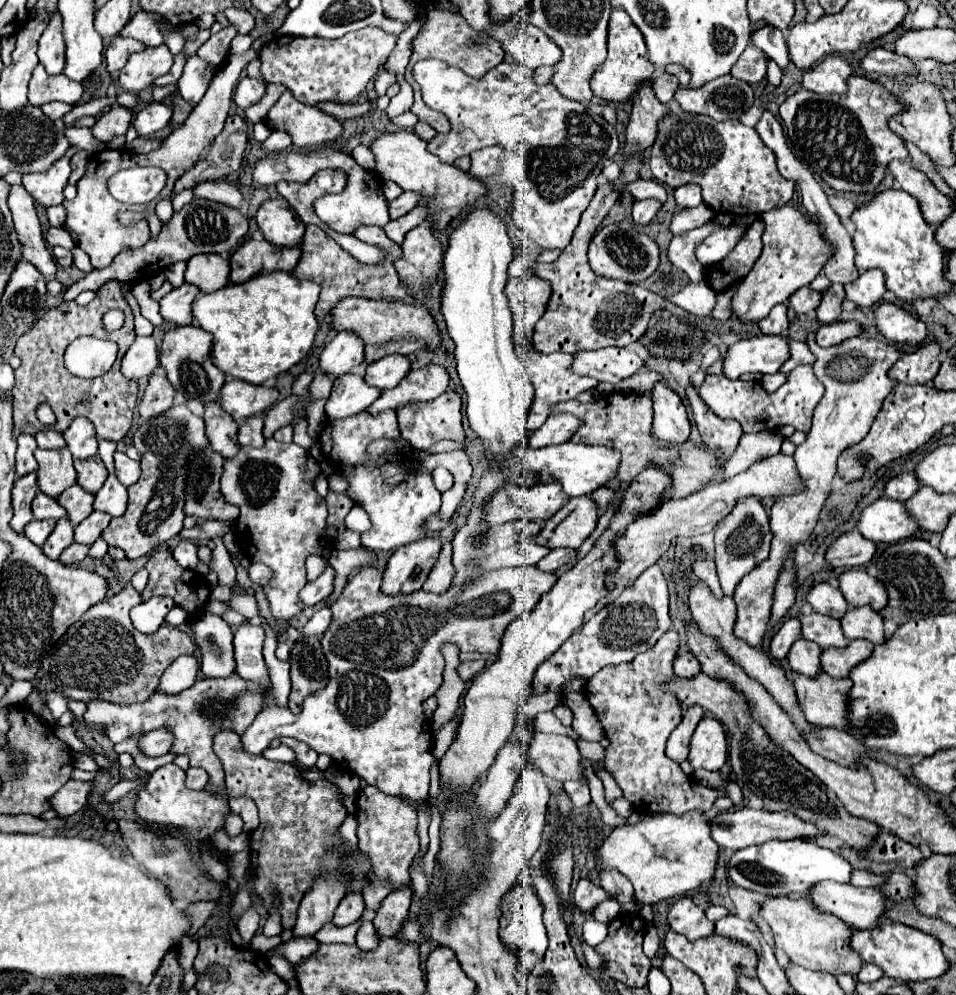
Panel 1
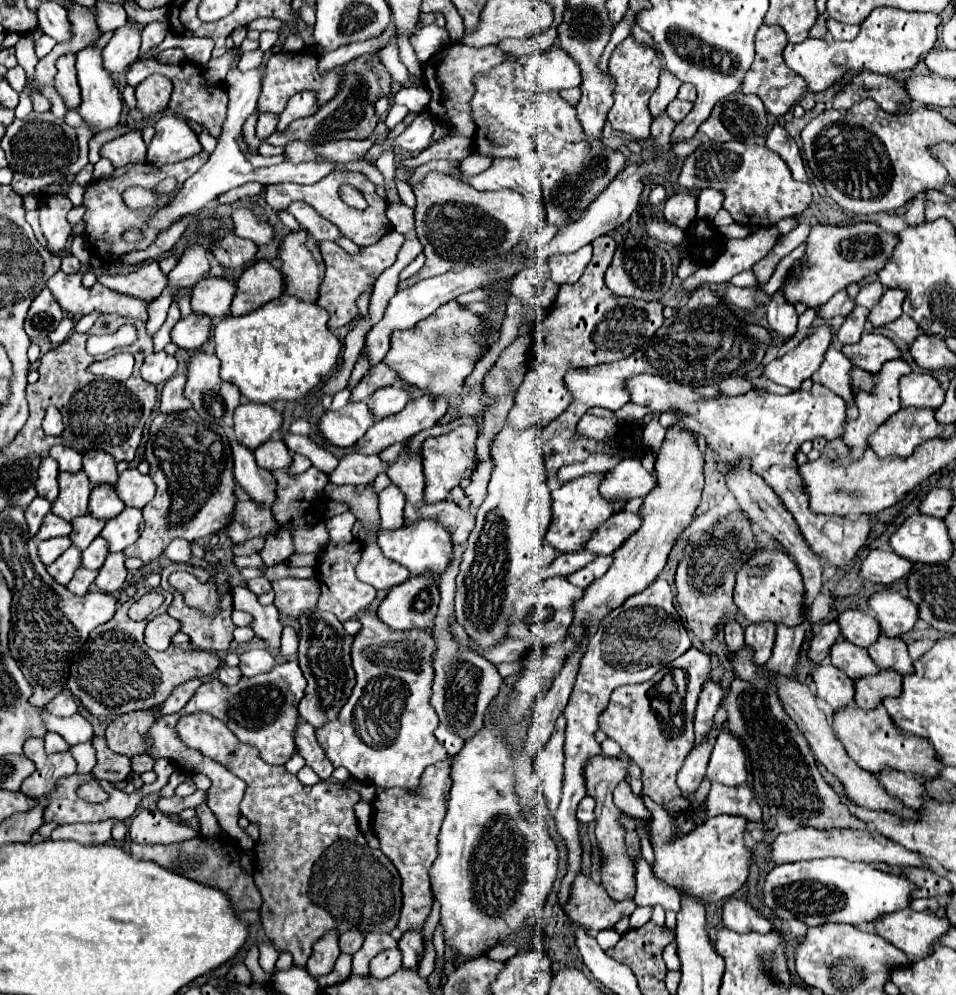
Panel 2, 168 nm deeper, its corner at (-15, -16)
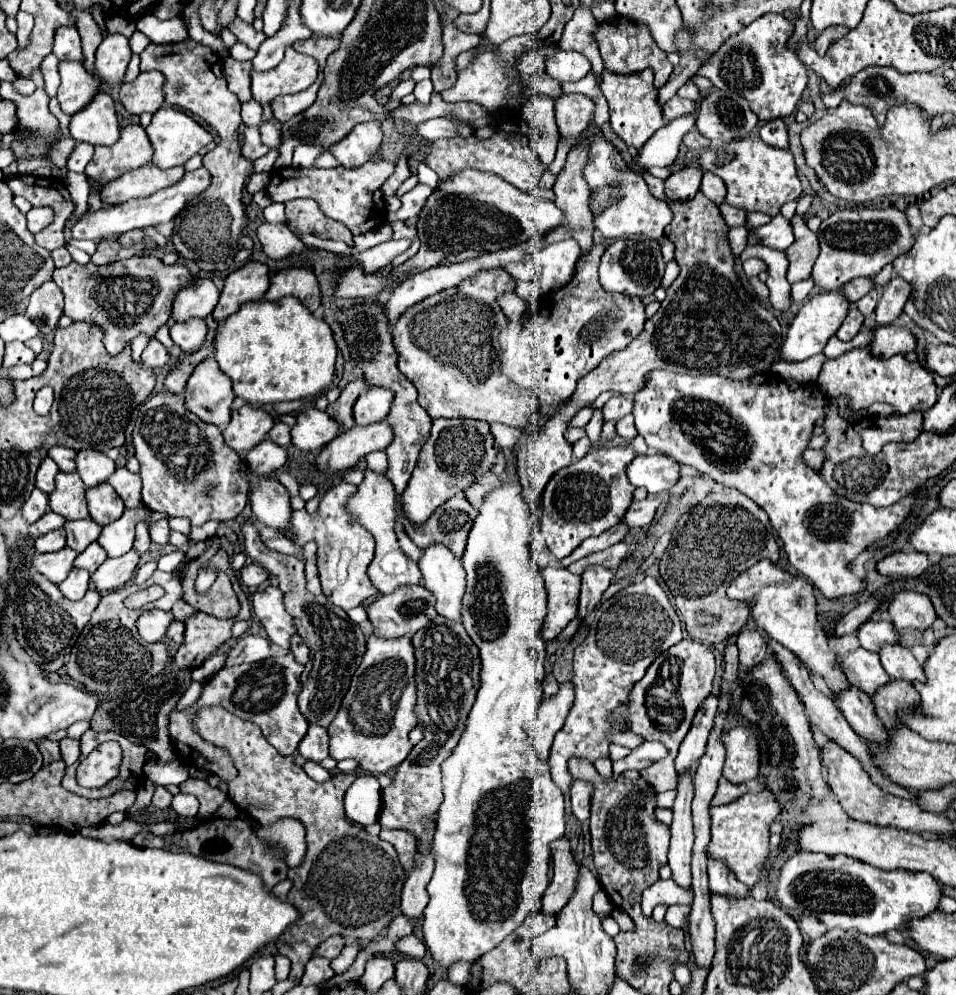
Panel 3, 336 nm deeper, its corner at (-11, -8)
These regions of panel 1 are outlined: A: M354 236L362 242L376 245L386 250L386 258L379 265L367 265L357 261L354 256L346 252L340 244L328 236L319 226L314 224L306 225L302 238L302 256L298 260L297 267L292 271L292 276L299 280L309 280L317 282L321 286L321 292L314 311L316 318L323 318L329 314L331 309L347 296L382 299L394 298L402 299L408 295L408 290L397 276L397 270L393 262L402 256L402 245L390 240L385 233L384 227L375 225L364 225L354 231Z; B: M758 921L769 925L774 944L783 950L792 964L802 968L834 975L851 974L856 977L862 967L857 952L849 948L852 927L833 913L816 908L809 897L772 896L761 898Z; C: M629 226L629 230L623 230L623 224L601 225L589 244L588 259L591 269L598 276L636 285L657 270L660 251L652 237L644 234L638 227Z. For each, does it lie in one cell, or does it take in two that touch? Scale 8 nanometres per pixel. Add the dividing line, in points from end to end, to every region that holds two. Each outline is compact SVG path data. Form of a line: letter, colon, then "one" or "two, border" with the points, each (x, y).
A: one
B: one
C: one

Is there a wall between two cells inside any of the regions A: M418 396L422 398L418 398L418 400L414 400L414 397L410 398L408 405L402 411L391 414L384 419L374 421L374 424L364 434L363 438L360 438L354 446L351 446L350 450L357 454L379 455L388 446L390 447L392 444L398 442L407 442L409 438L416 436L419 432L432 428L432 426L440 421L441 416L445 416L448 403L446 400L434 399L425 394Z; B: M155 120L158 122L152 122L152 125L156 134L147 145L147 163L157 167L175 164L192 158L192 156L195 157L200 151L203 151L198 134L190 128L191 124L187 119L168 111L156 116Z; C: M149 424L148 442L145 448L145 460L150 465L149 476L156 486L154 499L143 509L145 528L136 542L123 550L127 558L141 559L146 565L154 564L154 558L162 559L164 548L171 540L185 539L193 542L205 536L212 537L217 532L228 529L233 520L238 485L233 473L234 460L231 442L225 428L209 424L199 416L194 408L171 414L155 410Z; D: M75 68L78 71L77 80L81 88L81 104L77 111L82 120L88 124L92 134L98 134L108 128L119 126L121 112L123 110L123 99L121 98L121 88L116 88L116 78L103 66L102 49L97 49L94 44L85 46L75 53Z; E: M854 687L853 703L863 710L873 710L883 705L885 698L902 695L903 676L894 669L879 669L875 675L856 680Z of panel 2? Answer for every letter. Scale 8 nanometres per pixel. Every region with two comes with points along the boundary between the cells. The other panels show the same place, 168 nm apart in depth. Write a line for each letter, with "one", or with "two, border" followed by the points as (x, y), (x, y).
A: one
B: one
C: one
D: one
E: one

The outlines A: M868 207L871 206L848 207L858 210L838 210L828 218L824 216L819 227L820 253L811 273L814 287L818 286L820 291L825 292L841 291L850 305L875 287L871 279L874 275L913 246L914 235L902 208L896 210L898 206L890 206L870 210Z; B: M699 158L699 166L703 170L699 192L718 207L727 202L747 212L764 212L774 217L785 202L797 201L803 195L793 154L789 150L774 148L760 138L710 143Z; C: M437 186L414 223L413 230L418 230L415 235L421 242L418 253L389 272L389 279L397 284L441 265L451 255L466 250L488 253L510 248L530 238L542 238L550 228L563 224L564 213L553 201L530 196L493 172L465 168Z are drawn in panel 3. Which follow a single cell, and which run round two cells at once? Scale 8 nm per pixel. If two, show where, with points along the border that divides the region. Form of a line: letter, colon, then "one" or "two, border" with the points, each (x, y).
A: two, border (870, 278), (867, 276), (856, 277), (845, 283), (840, 288), (841, 290)
B: two, border (703, 171), (710, 171), (723, 182), (726, 189), (725, 201)
C: one

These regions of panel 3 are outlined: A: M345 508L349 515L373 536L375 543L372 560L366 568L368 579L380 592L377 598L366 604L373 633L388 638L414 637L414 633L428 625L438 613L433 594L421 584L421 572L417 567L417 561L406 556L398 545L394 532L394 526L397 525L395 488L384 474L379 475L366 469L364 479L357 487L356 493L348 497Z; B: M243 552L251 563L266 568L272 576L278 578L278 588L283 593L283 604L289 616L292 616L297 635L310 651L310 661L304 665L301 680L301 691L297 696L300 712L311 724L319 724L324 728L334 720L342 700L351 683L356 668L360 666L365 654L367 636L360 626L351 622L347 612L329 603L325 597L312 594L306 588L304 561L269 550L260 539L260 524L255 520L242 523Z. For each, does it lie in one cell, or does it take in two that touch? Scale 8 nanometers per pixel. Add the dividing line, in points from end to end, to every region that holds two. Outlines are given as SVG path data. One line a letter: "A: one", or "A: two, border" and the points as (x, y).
A: two, border (420, 583), (402, 584), (388, 593), (380, 593)
B: one

